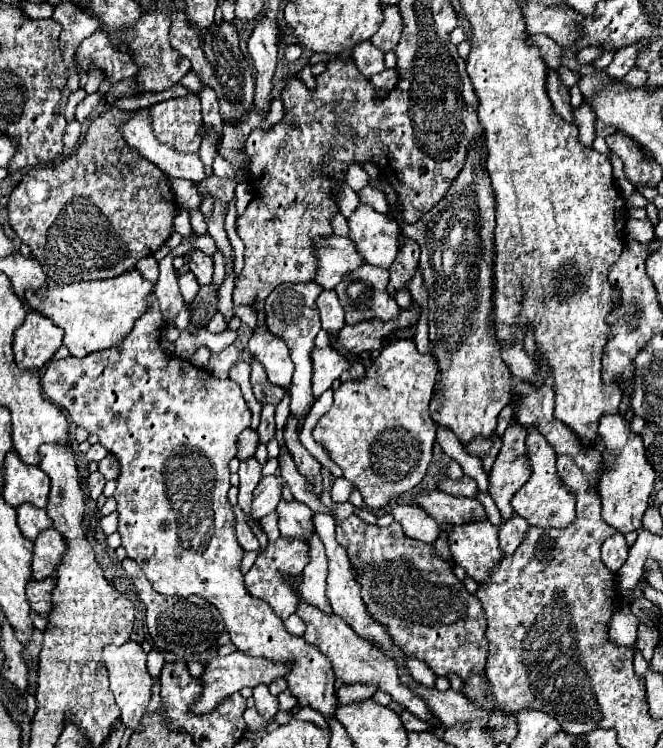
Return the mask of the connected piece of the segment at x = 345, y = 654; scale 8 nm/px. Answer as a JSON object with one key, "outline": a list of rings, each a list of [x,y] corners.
{"outline":[[[299,601],[297,615],[307,625],[307,631],[303,635],[305,641],[319,647],[319,651],[331,659],[335,677],[339,677],[347,685],[353,685],[353,683],[377,683],[381,691],[389,693],[399,705],[403,705],[407,711],[411,711],[417,719],[429,723],[433,729],[441,727],[441,721],[431,715],[429,707],[425,707],[425,699],[421,699],[419,695],[413,695],[413,691],[409,691],[409,687],[405,687],[405,683],[401,683],[401,679],[397,675],[397,665],[393,663],[393,659],[385,659],[377,651],[377,647],[373,647],[367,639],[361,639],[339,615],[335,615],[335,613],[325,615],[319,609],[315,609],[315,607],[311,607],[311,605],[303,603],[303,601]]]}

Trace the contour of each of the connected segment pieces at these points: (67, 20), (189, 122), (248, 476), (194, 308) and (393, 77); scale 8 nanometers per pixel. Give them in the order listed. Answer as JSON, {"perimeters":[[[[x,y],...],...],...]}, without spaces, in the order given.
{"perimeters":[[[[61,1],[55,7],[53,21],[57,21],[63,27],[61,39],[59,39],[59,49],[61,49],[61,55],[63,55],[65,65],[67,65],[67,61],[73,61],[75,59],[75,51],[81,45],[83,39],[87,39],[95,31],[103,29],[97,19],[93,19],[89,13],[77,9],[69,1]]],[[[189,93],[157,103],[149,109],[149,113],[153,117],[153,131],[161,143],[183,153],[199,150],[203,118],[197,95]]],[[[245,459],[239,465],[239,495],[237,501],[241,505],[241,509],[245,511],[247,519],[249,519],[249,509],[251,509],[251,501],[253,501],[253,489],[257,487],[259,479],[261,479],[261,465],[259,461],[253,459]]],[[[215,285],[201,287],[199,295],[189,305],[189,313],[191,313],[191,323],[195,327],[205,327],[217,313],[217,287]]],[[[385,69],[383,73],[379,73],[379,75],[373,75],[373,77],[371,77],[371,83],[373,83],[375,91],[379,91],[379,89],[391,91],[391,89],[397,85],[397,81],[399,81],[399,75],[397,75],[397,71],[395,71],[395,69]]]]}

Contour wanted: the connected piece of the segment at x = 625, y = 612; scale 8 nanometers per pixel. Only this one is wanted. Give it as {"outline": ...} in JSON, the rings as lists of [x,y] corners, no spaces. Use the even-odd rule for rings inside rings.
{"outline":[[[621,605],[611,619],[611,627],[609,627],[611,641],[617,645],[633,647],[633,643],[637,641],[637,625],[639,619],[631,613],[629,605]]]}

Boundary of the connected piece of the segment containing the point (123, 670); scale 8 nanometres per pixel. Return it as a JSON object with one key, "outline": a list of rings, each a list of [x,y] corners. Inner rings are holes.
{"outline":[[[127,641],[123,645],[107,645],[103,649],[103,661],[107,665],[107,671],[109,671],[109,681],[111,681],[111,691],[115,695],[115,701],[117,701],[117,707],[121,709],[121,721],[127,729],[133,729],[137,731],[139,727],[139,721],[145,713],[145,707],[151,699],[151,675],[145,667],[147,663],[147,655],[145,651],[141,649],[139,643],[135,641]]]}

